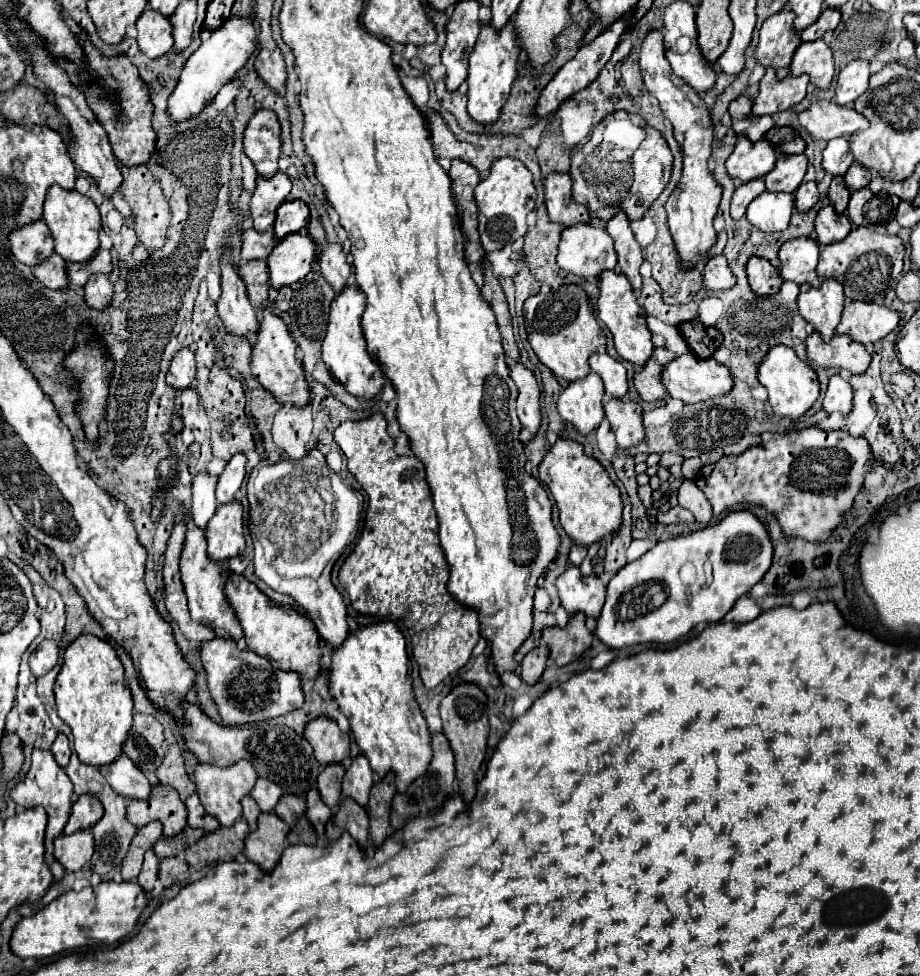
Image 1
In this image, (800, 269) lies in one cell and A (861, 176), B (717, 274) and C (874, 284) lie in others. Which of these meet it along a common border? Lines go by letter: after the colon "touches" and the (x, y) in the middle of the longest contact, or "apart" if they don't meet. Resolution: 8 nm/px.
A: apart
B: apart
C: touches (817, 264)

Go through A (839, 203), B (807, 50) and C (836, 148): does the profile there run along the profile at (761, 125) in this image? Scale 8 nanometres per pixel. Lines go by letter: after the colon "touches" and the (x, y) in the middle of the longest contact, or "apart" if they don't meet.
A: apart
B: apart
C: apart

